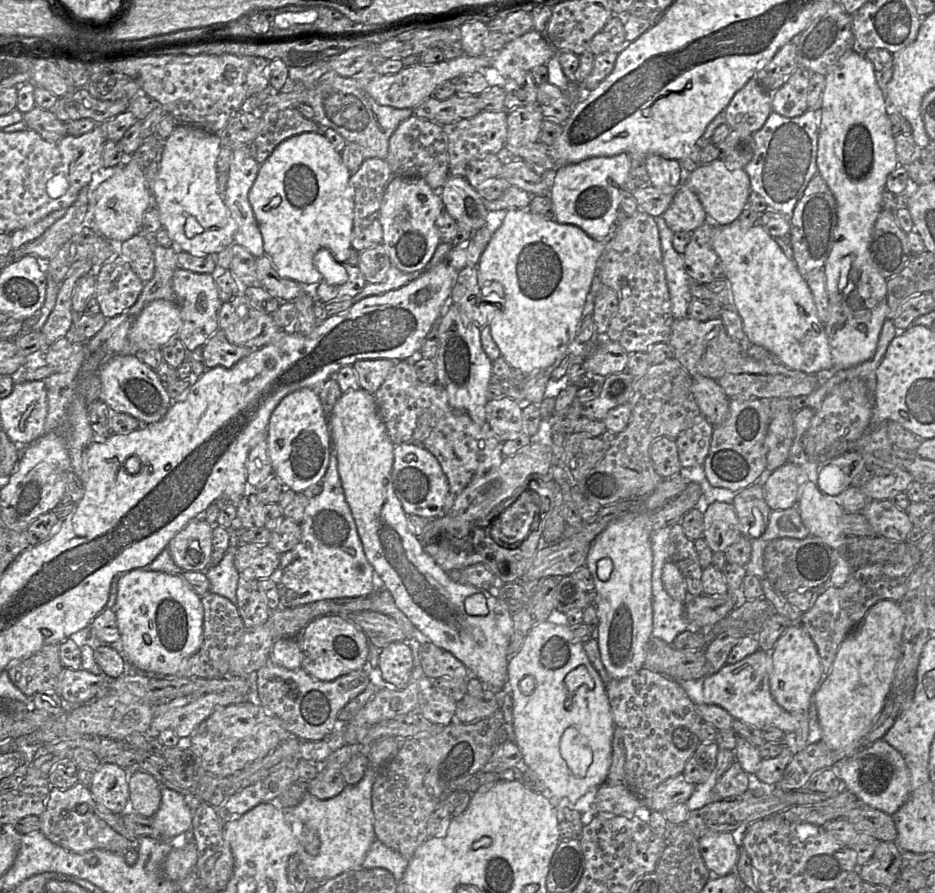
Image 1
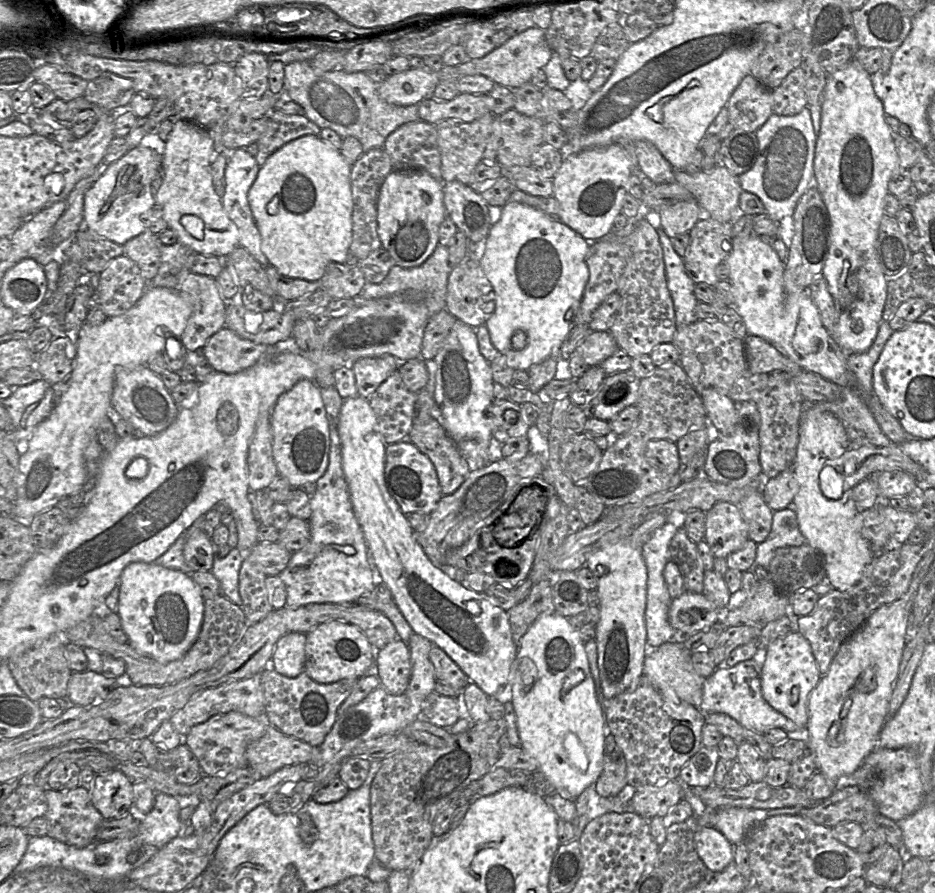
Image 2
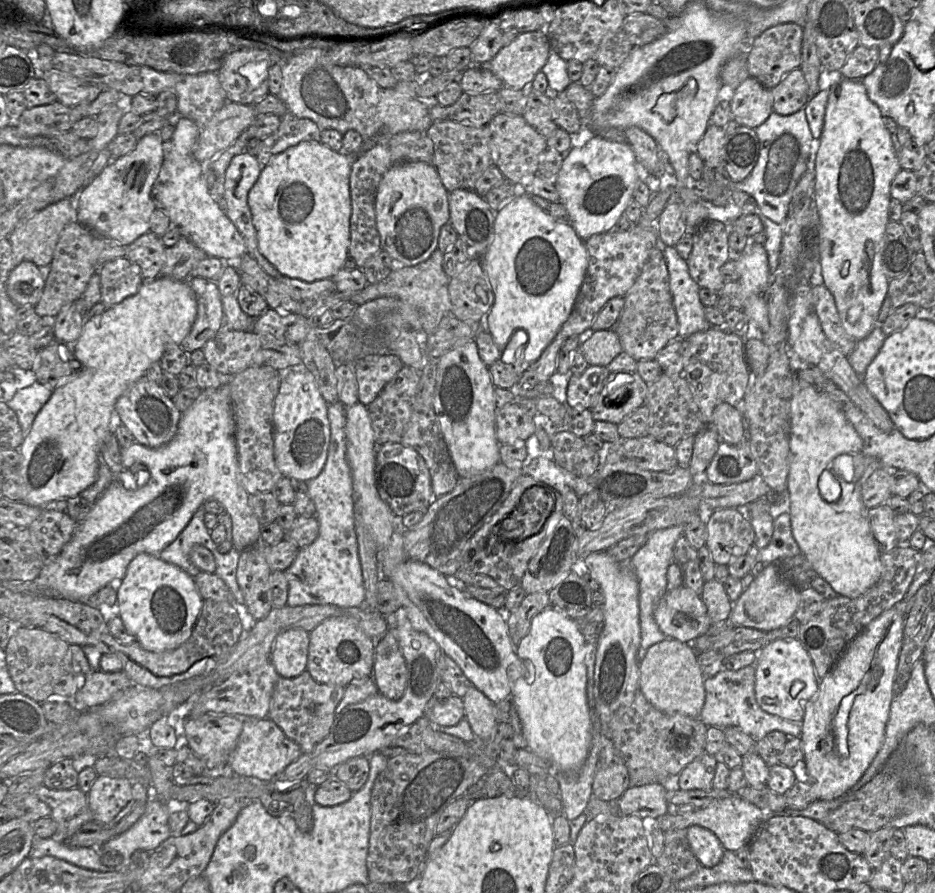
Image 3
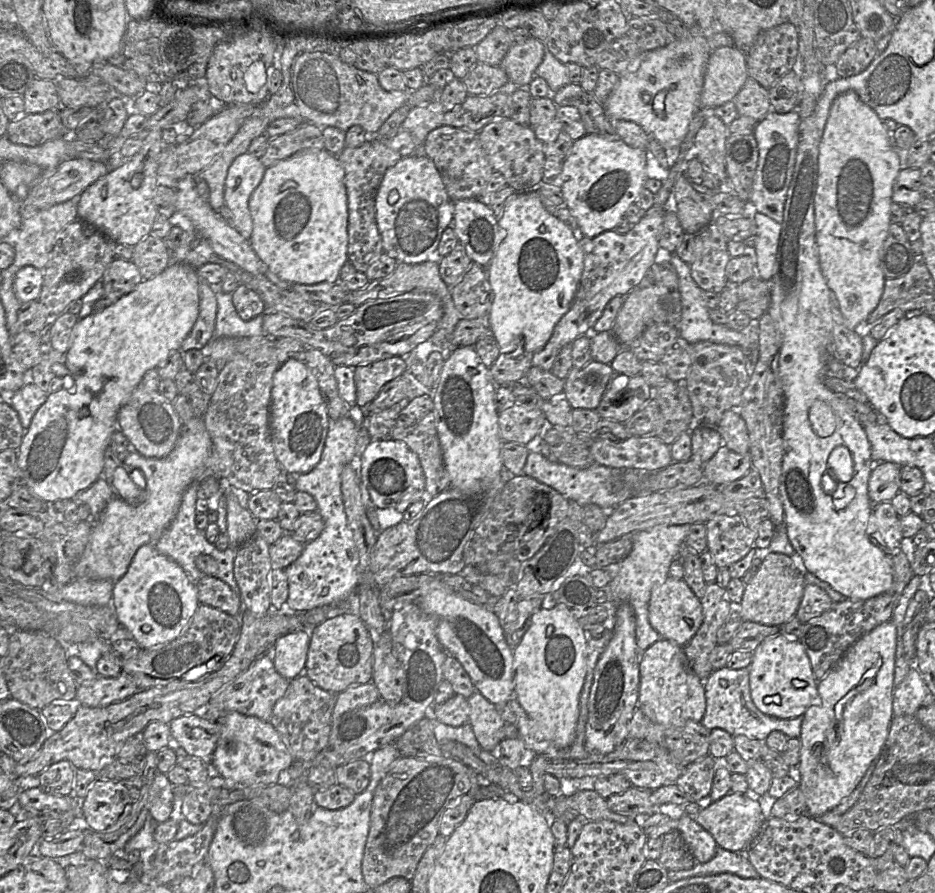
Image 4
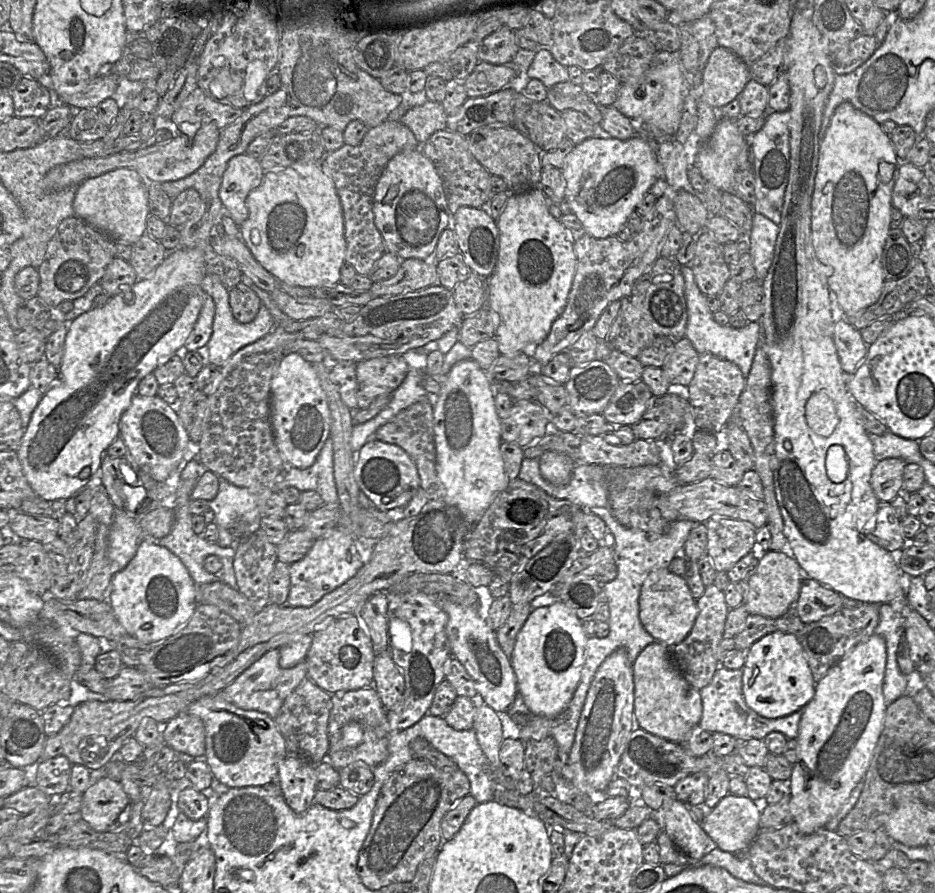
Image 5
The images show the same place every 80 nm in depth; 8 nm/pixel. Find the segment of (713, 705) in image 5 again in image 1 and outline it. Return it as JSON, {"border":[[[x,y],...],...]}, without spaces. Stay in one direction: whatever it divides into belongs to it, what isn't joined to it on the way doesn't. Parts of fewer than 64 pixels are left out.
{"border":[[[759,649],[743,660],[735,664],[725,664],[715,674],[706,676],[700,683],[697,683],[697,689],[704,697],[705,704],[718,705],[733,718],[759,730],[777,727],[791,737],[798,729],[799,722],[773,698],[770,692],[771,671],[771,652]]]}

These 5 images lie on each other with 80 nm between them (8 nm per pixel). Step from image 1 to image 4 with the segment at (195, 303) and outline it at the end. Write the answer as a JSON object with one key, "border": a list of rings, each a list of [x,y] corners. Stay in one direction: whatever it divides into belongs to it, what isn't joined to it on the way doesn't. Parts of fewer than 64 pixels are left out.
{"border":[[[201,280],[199,297],[199,316],[182,344],[181,351],[183,352],[191,349],[204,349],[214,338],[218,309],[214,287]]]}

